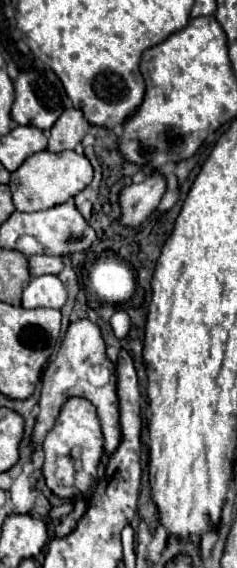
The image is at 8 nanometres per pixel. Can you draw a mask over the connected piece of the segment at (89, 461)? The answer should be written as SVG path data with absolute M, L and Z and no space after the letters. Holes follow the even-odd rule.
M69 397L65 401L53 429L49 431L43 443L43 453L45 453L43 475L53 493L57 493L59 497L77 497L77 493L83 495L89 491L89 487L97 477L97 465L103 455L103 433L99 427L99 419L95 415L95 407L87 399ZM59 477L65 477L67 487L59 481Z

